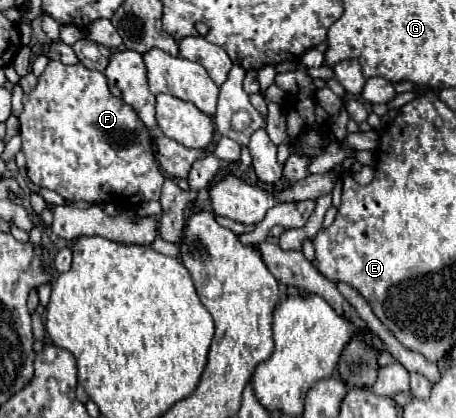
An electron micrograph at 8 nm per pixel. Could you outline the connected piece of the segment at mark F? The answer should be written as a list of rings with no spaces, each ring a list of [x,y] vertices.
[[[48,62],[46,70],[38,76],[36,88],[30,94],[24,94],[20,122],[22,152],[26,154],[28,178],[34,186],[46,186],[58,192],[64,200],[84,200],[90,204],[126,204],[128,198],[128,210],[138,208],[142,202],[160,198],[164,172],[154,154],[154,140],[136,110],[122,98],[112,96],[102,72],[88,70],[80,62],[72,66]]]

